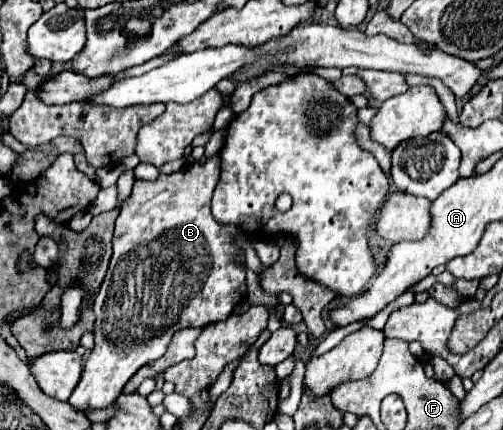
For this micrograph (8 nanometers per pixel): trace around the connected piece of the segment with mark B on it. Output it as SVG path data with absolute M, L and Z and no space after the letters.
M212 156L212 158L206 158L204 164L194 162L186 170L180 170L180 172L174 172L174 174L168 174L168 176L160 174L160 178L156 182L136 180L130 198L122 204L122 210L120 210L120 214L116 218L116 228L114 228L114 238L112 238L114 254L112 254L112 260L110 260L110 268L106 272L106 280L102 282L98 294L94 296L94 304L92 304L92 310L94 310L94 316L96 316L96 320L94 320L94 348L92 348L92 352L86 358L80 384L76 386L76 390L72 392L72 396L68 400L72 408L78 408L78 412L86 414L86 410L104 410L110 404L114 404L116 398L120 396L124 384L134 376L134 372L138 368L142 368L144 364L164 356L174 332L178 332L182 328L190 328L190 326L198 328L198 326L206 326L206 324L212 324L212 322L218 322L218 320L226 320L232 314L232 308L246 298L246 280L244 280L246 276L244 276L244 270L234 264L234 258L240 252L234 246L234 236L236 236L238 228L236 226L222 226L210 214L210 198L212 198L216 182L218 182L218 176L220 176L220 158Z

